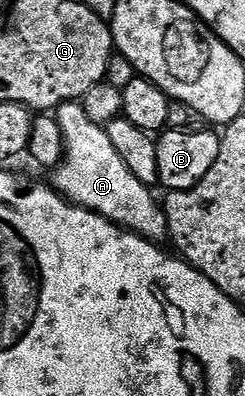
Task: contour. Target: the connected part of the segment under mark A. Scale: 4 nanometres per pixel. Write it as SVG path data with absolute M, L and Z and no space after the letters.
M83 102L64 103L54 112L64 138L64 162L51 172L51 186L69 203L85 207L104 219L118 224L126 231L163 244L169 238L168 222L161 200L152 196L153 188L138 181L130 169L126 169L122 157L110 142L107 130L98 126L86 113Z

